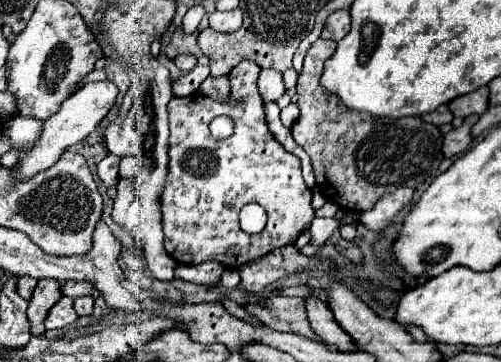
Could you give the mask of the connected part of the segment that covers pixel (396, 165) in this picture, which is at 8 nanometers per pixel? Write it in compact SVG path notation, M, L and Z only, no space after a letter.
M316 40L306 58L298 78L298 108L300 116L292 126L294 140L306 150L312 160L316 186L326 200L336 202L342 210L366 212L380 200L382 194L394 192L400 186L416 188L438 172L444 158L444 134L438 126L422 118L384 120L366 112L346 110L334 96L328 96L320 86L324 62L334 54L336 42Z

